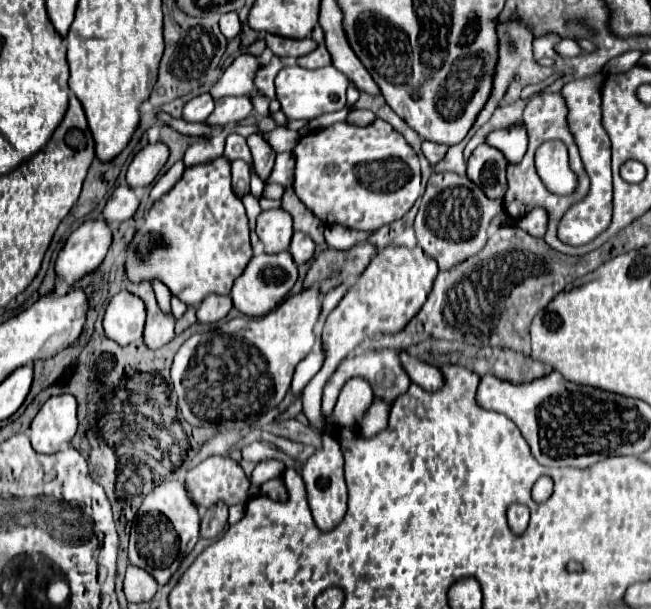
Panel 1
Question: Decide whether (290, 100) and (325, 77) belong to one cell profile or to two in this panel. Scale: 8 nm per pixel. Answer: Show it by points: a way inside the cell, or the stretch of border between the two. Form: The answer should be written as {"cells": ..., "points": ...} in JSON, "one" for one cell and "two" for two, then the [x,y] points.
{"cells":"one","points":[[302,98],[308,91]]}

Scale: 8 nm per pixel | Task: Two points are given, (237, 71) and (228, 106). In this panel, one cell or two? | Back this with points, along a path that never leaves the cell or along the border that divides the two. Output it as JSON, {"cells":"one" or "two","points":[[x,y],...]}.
{"cells":"two","points":[[216,98],[223,98],[228,96],[248,97],[250,99],[250,102],[253,104],[254,111]]}

